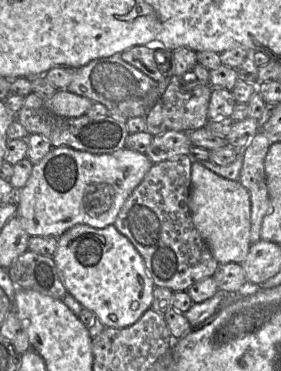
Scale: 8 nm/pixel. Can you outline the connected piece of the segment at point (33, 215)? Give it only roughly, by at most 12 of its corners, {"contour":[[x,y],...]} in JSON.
{"contour":[[52,147],[19,190],[32,236],[113,225],[153,162]]}

